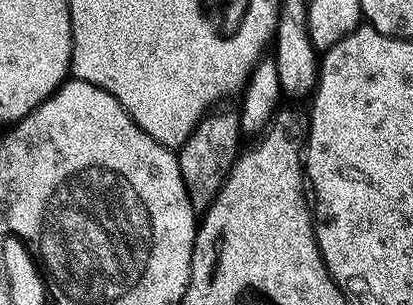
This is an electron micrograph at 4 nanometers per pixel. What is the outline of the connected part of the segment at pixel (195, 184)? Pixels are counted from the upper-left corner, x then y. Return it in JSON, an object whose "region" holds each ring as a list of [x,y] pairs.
{"region":[[[227,107],[216,108],[201,118],[189,139],[185,139],[185,143],[177,150],[181,179],[185,183],[189,203],[199,215],[206,213],[207,208],[217,199],[241,152],[239,114],[234,108],[223,108]]]}

